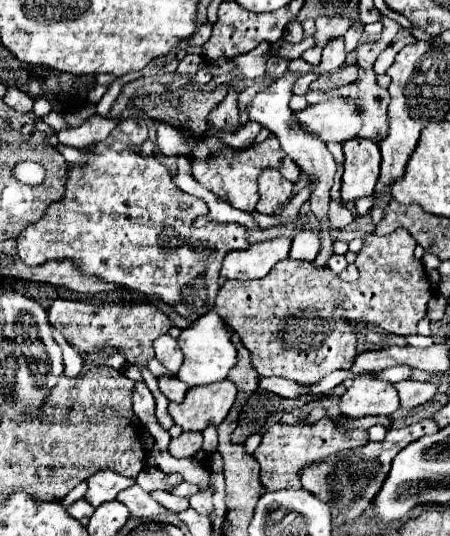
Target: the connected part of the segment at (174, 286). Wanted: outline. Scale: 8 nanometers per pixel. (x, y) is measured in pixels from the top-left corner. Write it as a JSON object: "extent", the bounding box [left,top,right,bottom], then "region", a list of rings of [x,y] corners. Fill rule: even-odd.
{"extent":[16,118,250,322],"region":[[[142,118],[122,120],[106,140],[96,144],[94,152],[90,154],[92,160],[86,166],[70,166],[64,198],[50,204],[46,214],[16,238],[18,256],[26,266],[40,266],[50,260],[70,260],[84,274],[136,290],[144,296],[150,296],[154,302],[164,302],[176,314],[194,322],[214,308],[214,298],[220,290],[218,272],[222,260],[232,250],[250,248],[248,232],[242,224],[214,220],[208,220],[202,228],[196,228],[196,218],[208,216],[206,202],[178,190],[170,172],[156,156],[142,158],[130,150],[146,138],[148,128]]]}

